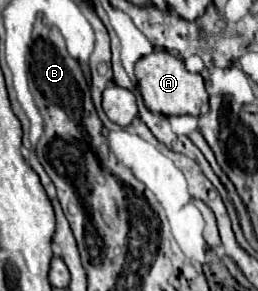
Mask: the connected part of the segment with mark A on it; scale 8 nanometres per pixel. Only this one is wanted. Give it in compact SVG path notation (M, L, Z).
M153 51L135 63L135 75L141 97L149 111L163 115L201 115L203 107L209 105L205 81L199 73L189 73L185 63L167 51Z

